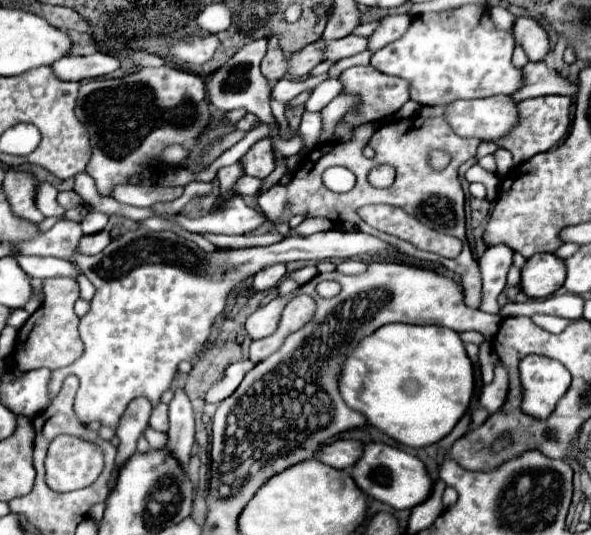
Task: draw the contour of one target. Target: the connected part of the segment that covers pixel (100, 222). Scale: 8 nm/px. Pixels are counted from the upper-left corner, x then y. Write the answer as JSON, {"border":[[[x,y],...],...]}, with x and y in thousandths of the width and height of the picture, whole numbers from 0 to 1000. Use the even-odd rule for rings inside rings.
{"border":[[[154,393],[137,417],[142,439],[159,437],[171,432],[181,421],[184,406],[176,398]]]}

